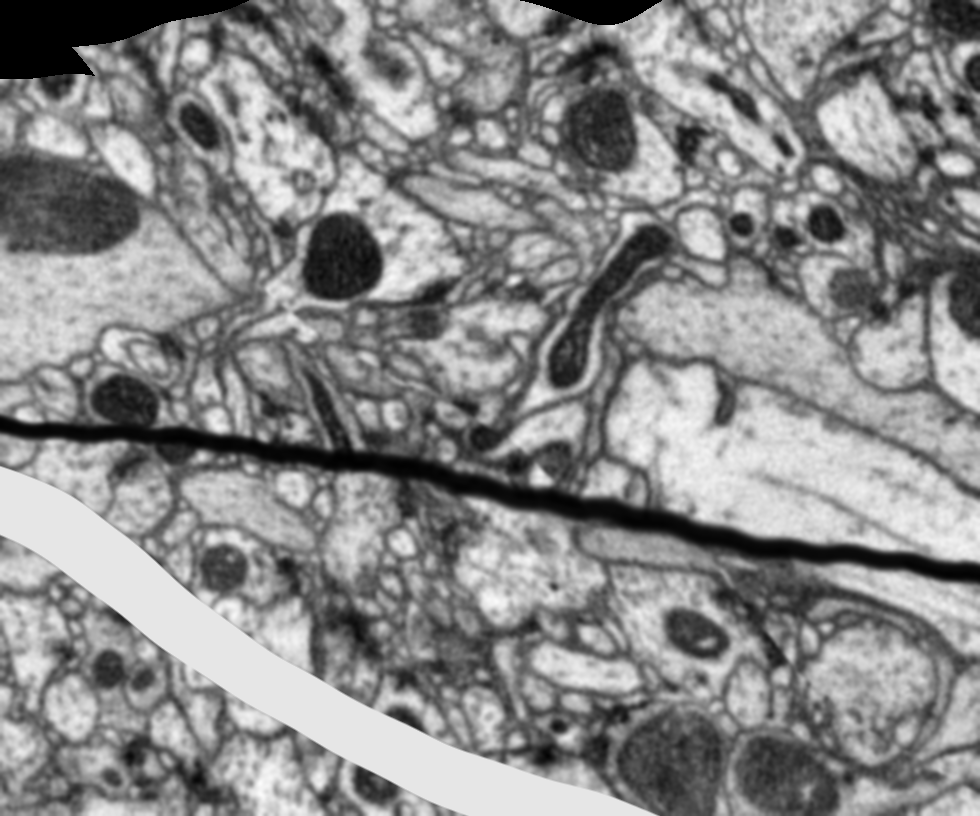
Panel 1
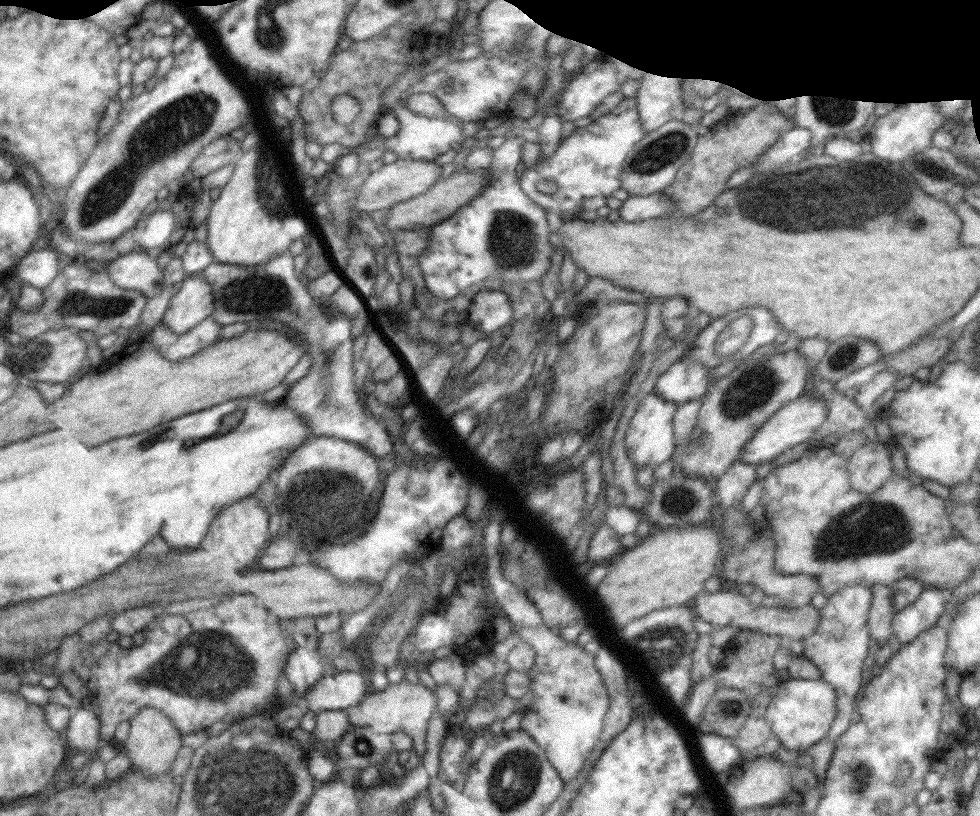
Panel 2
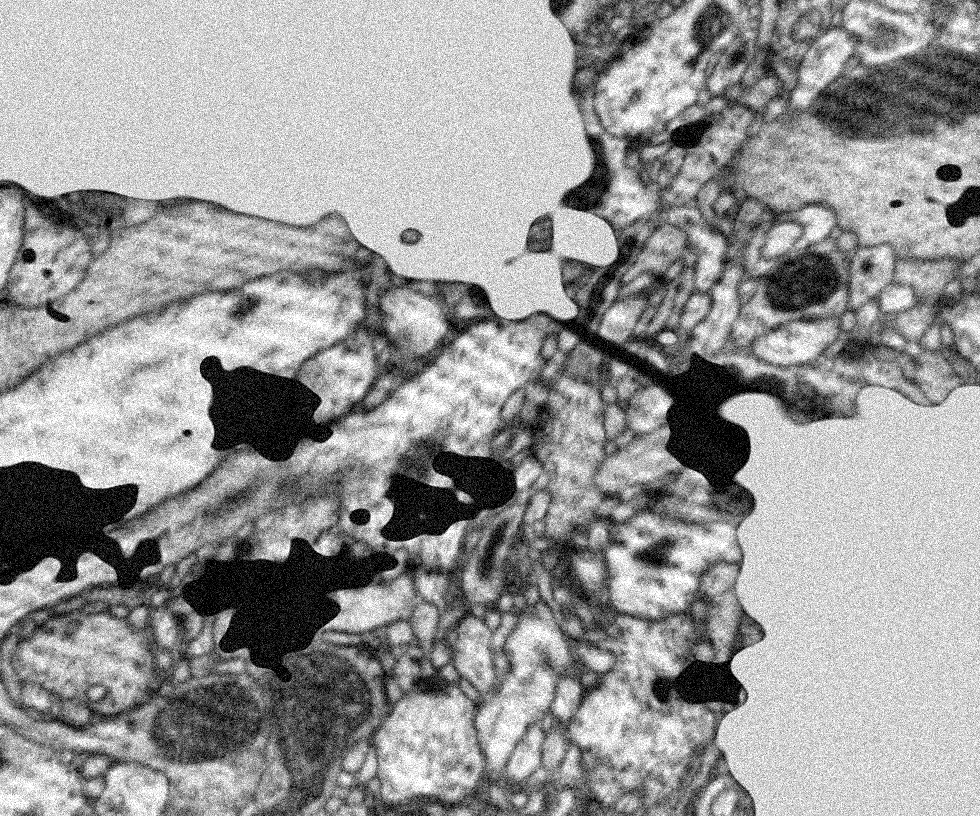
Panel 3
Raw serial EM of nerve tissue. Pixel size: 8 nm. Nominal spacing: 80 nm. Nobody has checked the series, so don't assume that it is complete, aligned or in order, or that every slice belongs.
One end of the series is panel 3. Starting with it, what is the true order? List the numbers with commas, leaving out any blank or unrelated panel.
3, 1, 2

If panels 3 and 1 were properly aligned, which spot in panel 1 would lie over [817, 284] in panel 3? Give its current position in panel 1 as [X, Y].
[112, 402]

